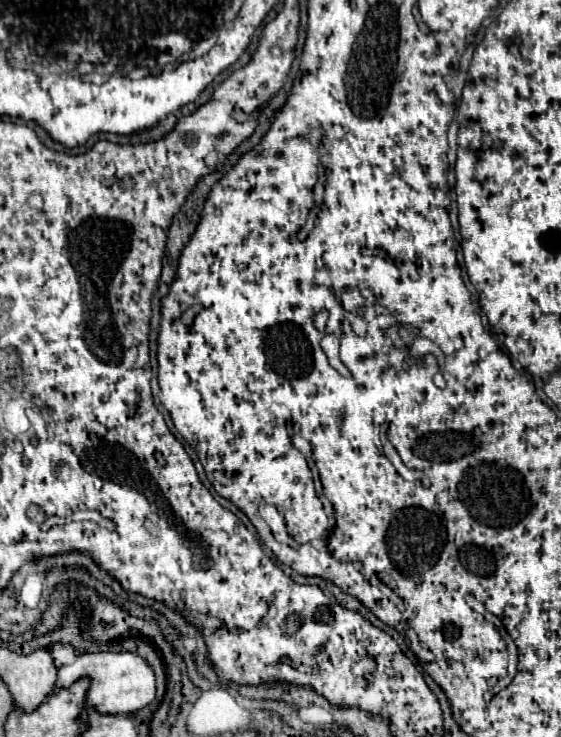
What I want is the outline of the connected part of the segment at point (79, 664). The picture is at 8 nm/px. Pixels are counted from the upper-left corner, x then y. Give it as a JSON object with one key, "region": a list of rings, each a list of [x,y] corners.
{"region":[[[130,651],[78,655],[74,663],[58,669],[56,687],[68,687],[82,677],[90,679],[90,687],[86,693],[86,705],[100,709],[100,713],[126,713],[126,715],[130,715],[136,709],[150,705],[156,697],[156,679],[154,679],[152,667],[142,657],[138,657],[136,653],[130,653]]]}

